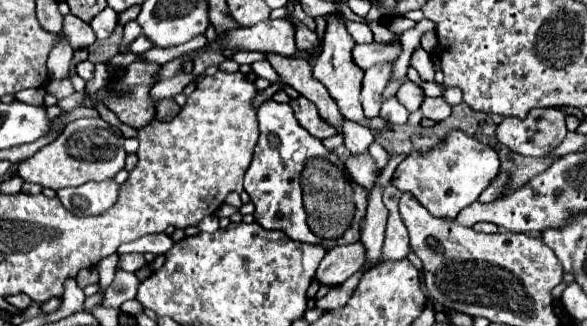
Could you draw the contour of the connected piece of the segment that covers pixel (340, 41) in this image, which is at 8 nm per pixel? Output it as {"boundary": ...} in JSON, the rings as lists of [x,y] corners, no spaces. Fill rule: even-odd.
{"boundary":[[[330,19],[328,27],[326,27],[326,35],[324,35],[324,47],[320,57],[314,63],[314,77],[328,89],[328,93],[332,95],[332,99],[336,101],[336,105],[340,107],[342,115],[346,119],[357,122],[371,130],[386,129],[390,124],[382,121],[382,118],[367,119],[364,116],[362,105],[360,102],[360,91],[362,91],[362,79],[364,79],[364,69],[356,67],[354,59],[352,59],[352,47],[356,45],[356,41],[350,37],[350,33],[346,31],[344,23],[340,19]]]}

